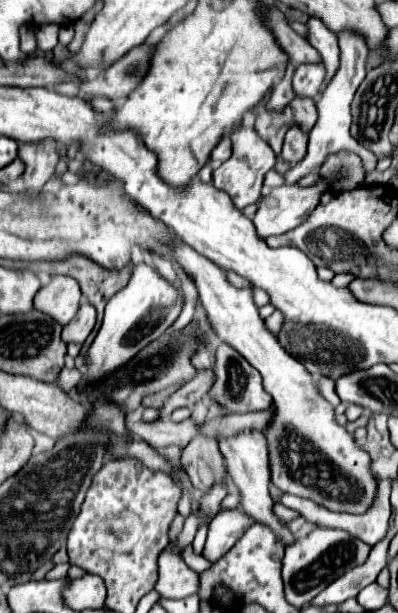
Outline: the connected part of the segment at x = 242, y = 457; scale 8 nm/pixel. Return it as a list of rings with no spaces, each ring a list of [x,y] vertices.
[[[247,432],[247,434],[237,434],[231,438],[221,438],[219,440],[219,450],[227,460],[227,472],[235,486],[241,492],[241,502],[239,508],[251,516],[255,522],[269,526],[275,536],[287,546],[293,542],[293,534],[287,530],[287,526],[275,516],[273,512],[273,500],[269,496],[269,482],[271,482],[271,468],[269,468],[269,450],[267,450],[267,440],[261,432]]]

